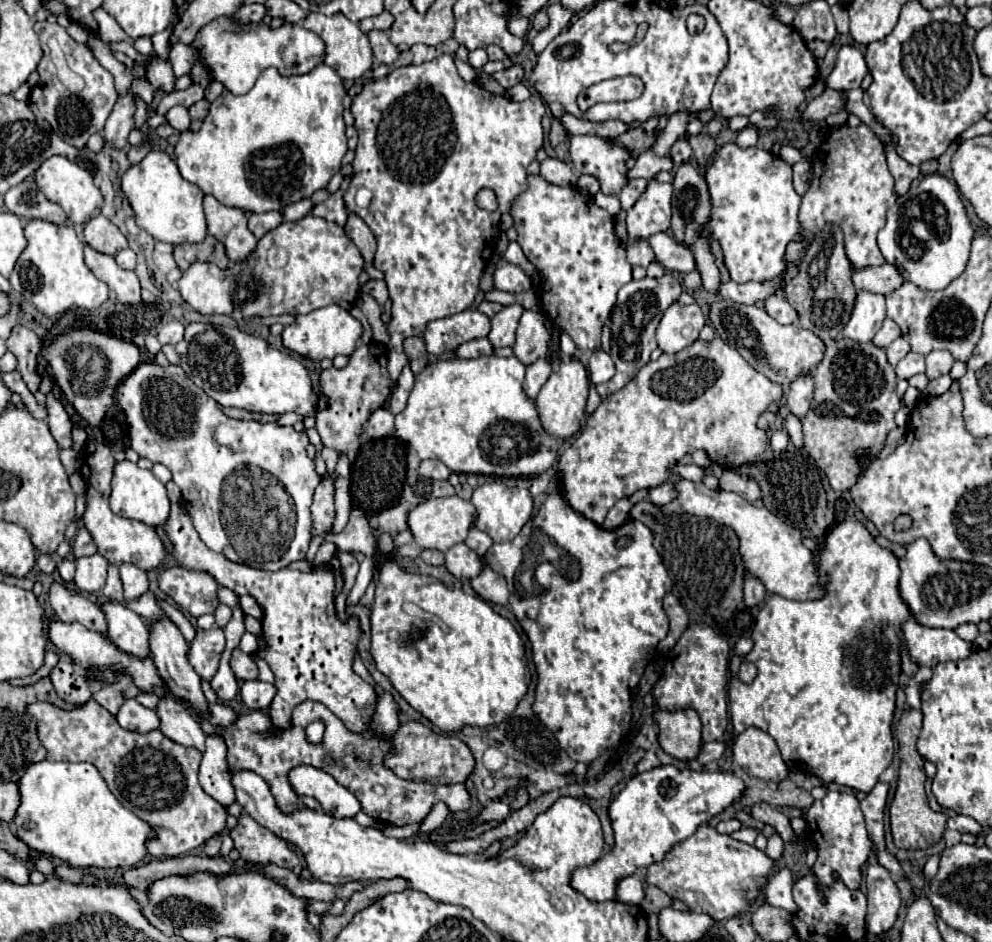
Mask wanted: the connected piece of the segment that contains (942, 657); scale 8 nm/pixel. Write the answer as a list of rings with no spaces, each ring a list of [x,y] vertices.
[[[915,619],[903,623],[903,639],[909,651],[909,657],[919,667],[935,667],[943,661],[965,659],[973,645],[963,641],[951,629],[929,629]]]

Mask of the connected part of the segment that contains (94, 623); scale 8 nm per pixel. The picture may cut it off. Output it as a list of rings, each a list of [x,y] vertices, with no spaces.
[[[61,581],[51,585],[49,603],[57,619],[63,619],[63,623],[83,623],[83,627],[91,631],[103,631],[103,635],[107,635],[107,617],[103,615],[101,607],[67,589],[67,585]]]

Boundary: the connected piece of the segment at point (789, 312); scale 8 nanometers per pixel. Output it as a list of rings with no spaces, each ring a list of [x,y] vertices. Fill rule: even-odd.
[[[771,295],[765,301],[765,311],[781,325],[791,325],[797,323],[797,311],[787,303],[787,299],[783,299],[781,295]]]

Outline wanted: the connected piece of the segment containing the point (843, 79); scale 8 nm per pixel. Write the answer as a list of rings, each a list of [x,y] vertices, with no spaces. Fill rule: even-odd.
[[[843,45],[839,49],[835,67],[833,67],[831,75],[827,77],[825,85],[831,89],[839,89],[839,91],[857,89],[857,87],[861,87],[865,73],[867,73],[867,65],[865,65],[861,51],[857,47]]]

